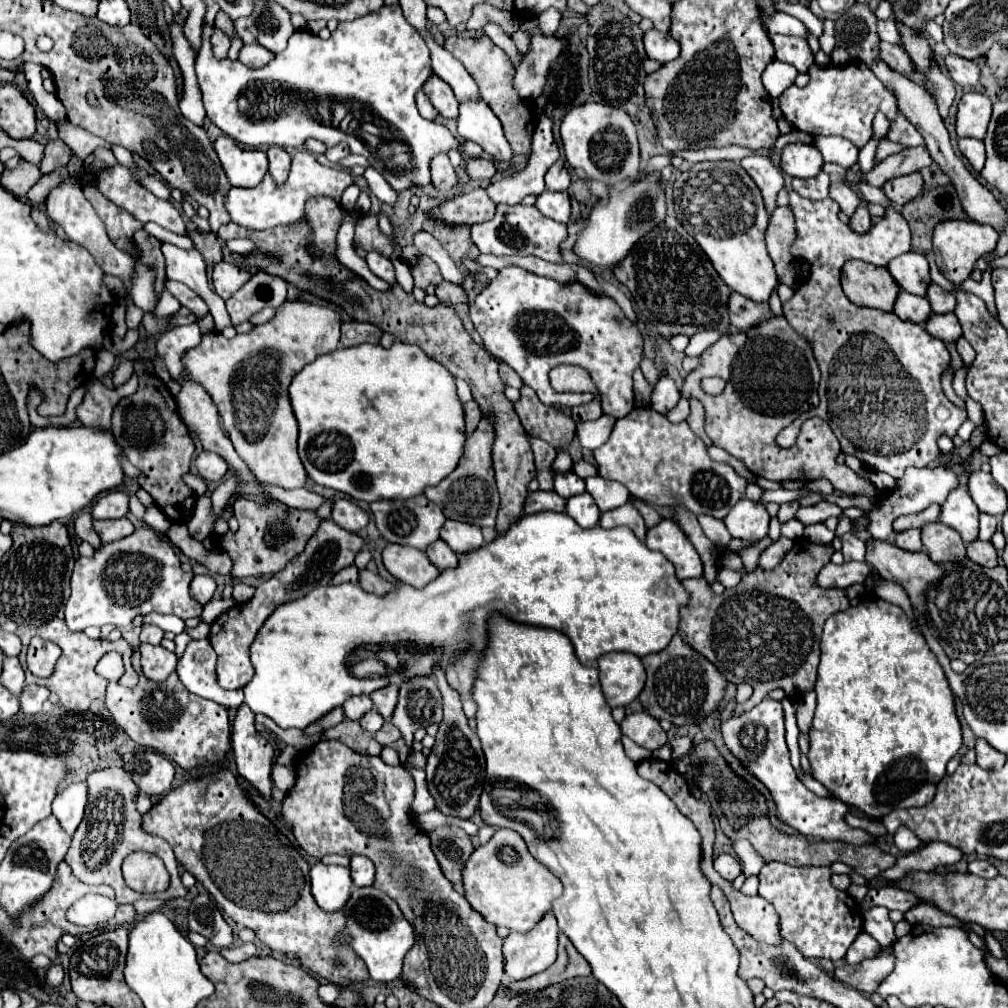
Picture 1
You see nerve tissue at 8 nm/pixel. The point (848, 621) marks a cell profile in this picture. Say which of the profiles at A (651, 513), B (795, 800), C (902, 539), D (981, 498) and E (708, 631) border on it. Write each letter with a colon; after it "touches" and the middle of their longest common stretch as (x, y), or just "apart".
A: apart
B: touches (840, 800)
C: apart
D: apart
E: touches (820, 641)

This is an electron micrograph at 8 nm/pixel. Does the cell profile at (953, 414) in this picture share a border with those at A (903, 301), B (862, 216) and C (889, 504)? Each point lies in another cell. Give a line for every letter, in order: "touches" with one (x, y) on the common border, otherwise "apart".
A: touches (907, 320)
B: touches (858, 232)
C: touches (915, 467)

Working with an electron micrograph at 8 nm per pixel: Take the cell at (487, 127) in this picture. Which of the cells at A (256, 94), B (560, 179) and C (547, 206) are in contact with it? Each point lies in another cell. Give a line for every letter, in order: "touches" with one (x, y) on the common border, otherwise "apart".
A: touches (477, 143)
B: apart
C: apart

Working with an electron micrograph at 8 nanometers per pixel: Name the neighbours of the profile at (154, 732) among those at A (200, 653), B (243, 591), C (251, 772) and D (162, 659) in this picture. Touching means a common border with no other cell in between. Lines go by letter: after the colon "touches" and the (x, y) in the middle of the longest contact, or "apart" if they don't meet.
A: touches (198, 695)
B: apart
C: touches (230, 739)
D: touches (145, 676)

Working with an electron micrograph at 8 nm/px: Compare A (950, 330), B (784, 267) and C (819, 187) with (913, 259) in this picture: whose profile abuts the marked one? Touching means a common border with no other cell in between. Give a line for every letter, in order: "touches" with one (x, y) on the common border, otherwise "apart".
A: apart
B: apart
C: apart

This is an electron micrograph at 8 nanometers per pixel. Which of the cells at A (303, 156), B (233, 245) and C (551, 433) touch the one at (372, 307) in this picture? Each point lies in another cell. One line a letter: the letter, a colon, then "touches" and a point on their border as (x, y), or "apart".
A: touches (305, 213)
B: touches (246, 238)
C: touches (519, 419)

